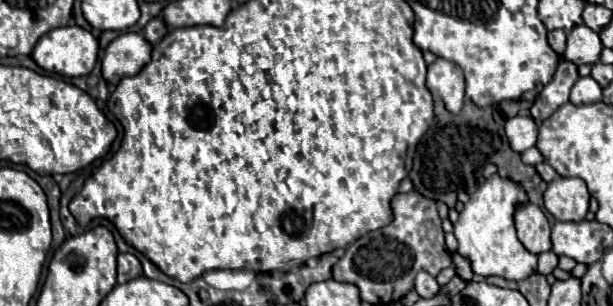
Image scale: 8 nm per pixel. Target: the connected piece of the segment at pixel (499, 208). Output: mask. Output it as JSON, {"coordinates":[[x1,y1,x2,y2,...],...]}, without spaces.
{"coordinates":[[492,175,476,193,464,203,458,223,454,225,454,235,458,239,458,253,472,261,472,271,478,275,498,275,504,279,522,281,536,273,536,259,526,247,520,245,514,229,514,211,518,203,528,201,526,193,510,179]]}

